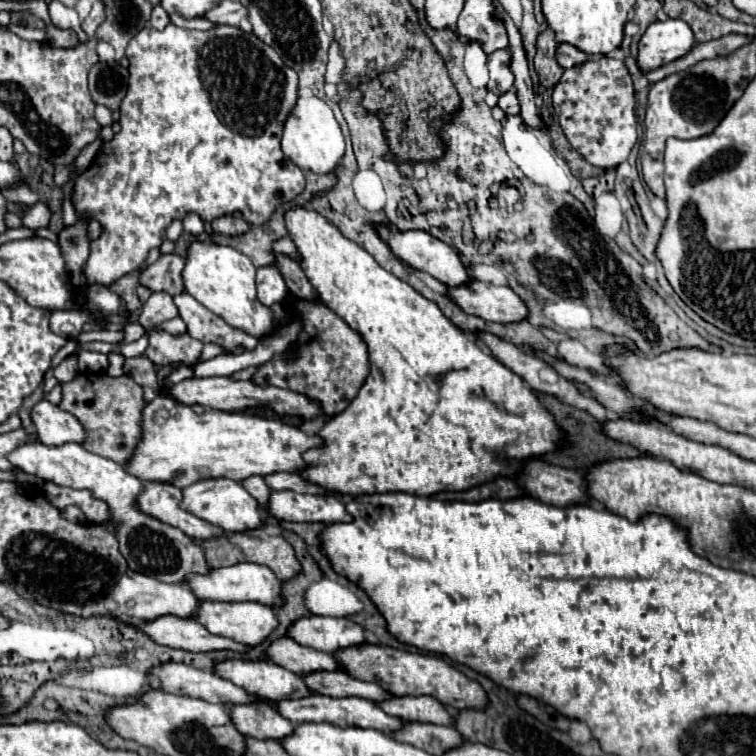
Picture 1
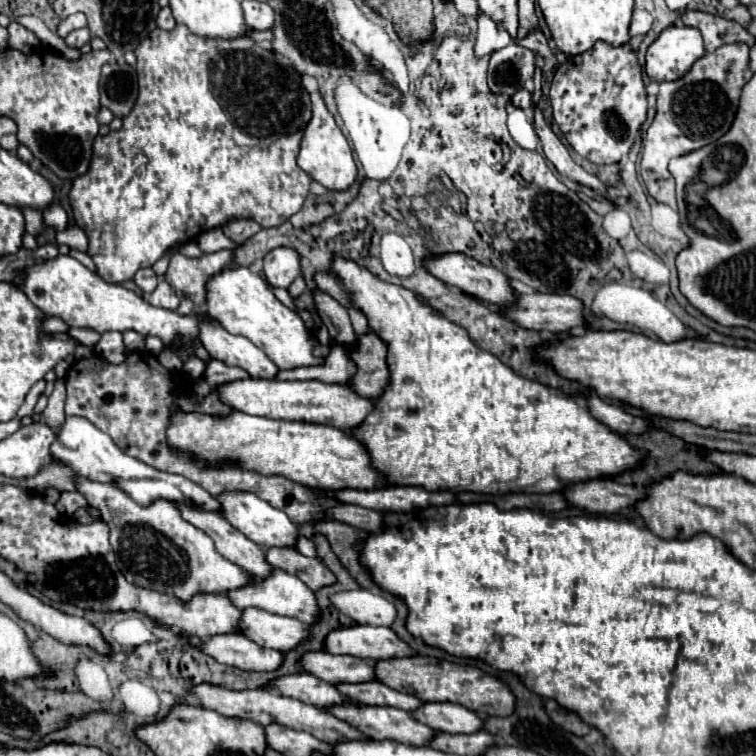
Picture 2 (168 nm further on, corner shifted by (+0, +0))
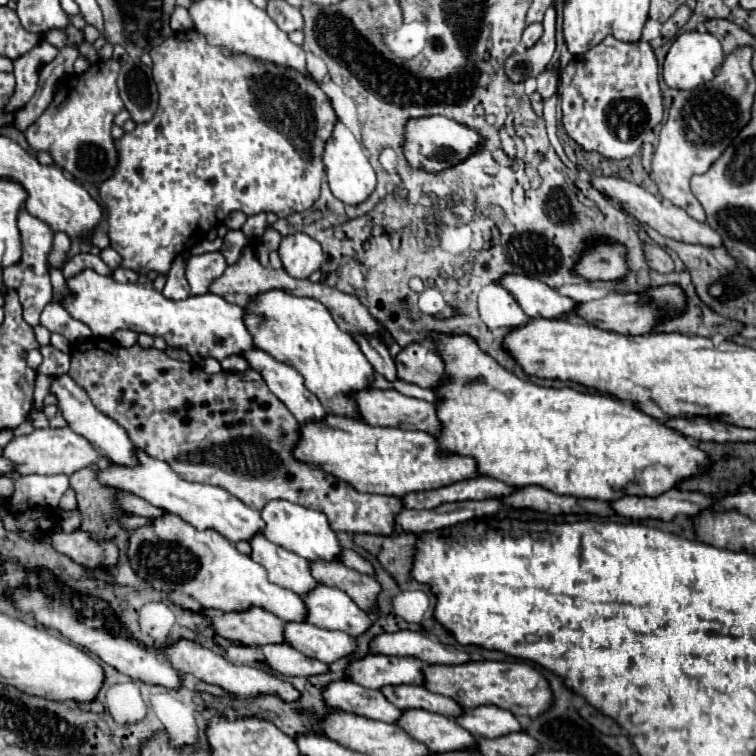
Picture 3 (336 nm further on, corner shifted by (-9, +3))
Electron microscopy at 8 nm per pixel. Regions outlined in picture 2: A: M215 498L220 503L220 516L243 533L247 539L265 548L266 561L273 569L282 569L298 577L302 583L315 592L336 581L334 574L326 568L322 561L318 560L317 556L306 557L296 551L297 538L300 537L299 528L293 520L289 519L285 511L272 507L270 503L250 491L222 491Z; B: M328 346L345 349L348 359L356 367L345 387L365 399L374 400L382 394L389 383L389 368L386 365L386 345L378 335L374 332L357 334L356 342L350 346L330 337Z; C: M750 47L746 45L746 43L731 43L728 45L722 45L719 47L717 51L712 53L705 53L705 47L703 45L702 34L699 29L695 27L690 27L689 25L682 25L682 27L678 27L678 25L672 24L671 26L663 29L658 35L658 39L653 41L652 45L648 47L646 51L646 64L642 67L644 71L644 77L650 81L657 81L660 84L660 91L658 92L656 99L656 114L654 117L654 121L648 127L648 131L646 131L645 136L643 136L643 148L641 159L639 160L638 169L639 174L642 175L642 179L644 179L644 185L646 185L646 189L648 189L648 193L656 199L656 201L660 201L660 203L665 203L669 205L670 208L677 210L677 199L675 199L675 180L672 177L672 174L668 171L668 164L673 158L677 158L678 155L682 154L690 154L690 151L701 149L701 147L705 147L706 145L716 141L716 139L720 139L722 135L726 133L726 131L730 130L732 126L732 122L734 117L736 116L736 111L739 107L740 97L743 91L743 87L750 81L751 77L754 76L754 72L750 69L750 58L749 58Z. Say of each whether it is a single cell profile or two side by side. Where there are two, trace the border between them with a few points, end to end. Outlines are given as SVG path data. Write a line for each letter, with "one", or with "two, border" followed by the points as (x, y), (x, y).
A: two, border (294, 547), (267, 546), (265, 548)
B: one
C: two, border (705, 53), (679, 78), (659, 82)

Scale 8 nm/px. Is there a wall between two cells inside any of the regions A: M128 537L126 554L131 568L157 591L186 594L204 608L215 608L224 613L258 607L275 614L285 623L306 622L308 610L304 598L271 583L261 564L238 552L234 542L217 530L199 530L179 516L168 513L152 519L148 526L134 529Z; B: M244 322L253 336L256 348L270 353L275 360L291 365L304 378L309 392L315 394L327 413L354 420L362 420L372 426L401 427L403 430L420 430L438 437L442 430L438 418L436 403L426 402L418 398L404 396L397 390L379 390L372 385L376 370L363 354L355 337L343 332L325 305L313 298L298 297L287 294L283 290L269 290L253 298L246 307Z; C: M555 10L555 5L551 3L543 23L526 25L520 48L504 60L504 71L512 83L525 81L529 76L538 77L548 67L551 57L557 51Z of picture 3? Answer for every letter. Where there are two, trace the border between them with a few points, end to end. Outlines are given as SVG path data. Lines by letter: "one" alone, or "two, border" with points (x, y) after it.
A: one
B: two, border (373, 386), (357, 391), (352, 396), (361, 418)
C: two, border (542, 23), (542, 33), (535, 43), (530, 47), (521, 46)

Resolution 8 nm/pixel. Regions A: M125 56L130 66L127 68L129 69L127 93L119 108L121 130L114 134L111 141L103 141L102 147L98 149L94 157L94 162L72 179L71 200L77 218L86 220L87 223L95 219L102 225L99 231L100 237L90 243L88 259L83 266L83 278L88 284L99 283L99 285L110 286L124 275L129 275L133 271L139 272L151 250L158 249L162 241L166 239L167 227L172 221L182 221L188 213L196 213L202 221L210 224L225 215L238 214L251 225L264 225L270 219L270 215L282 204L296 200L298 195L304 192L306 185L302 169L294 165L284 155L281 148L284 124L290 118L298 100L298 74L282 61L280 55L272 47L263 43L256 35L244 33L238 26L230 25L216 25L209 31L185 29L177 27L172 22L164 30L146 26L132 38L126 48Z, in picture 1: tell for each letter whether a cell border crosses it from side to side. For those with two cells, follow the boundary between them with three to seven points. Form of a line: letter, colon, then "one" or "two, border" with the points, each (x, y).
A: one

